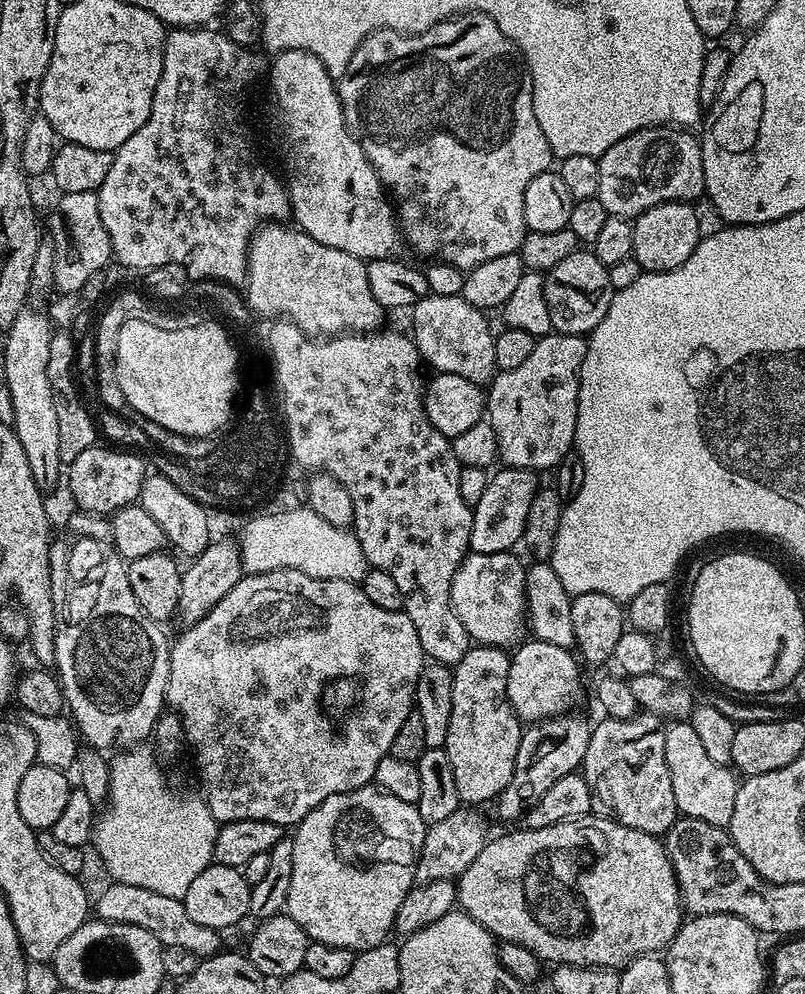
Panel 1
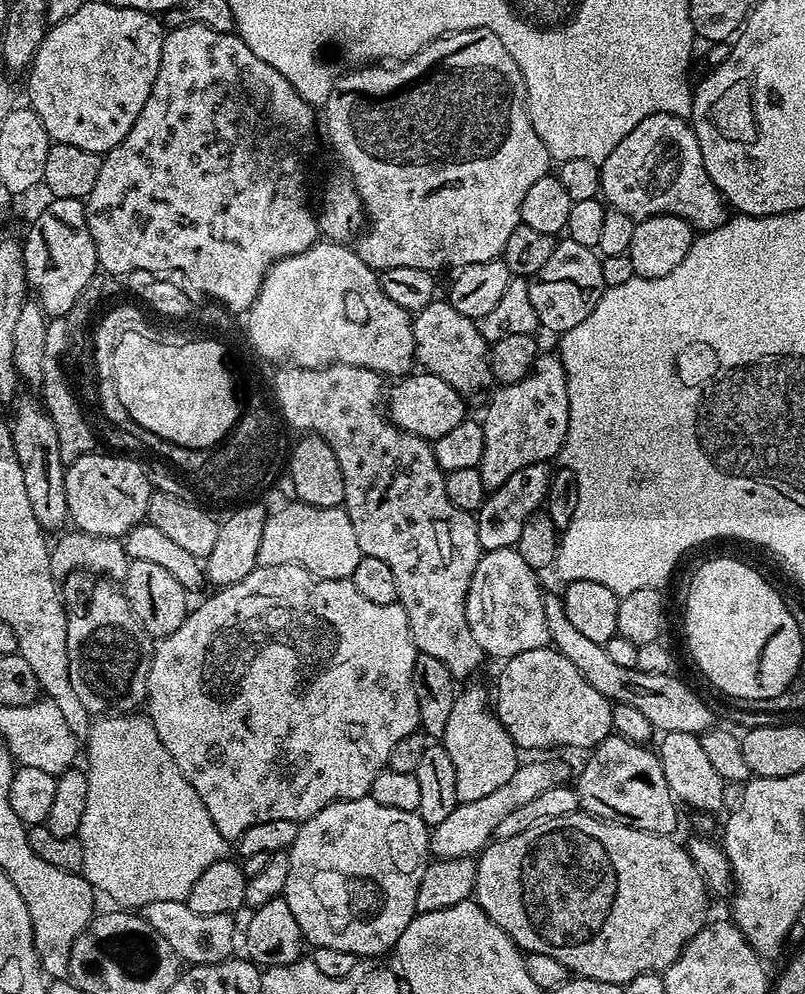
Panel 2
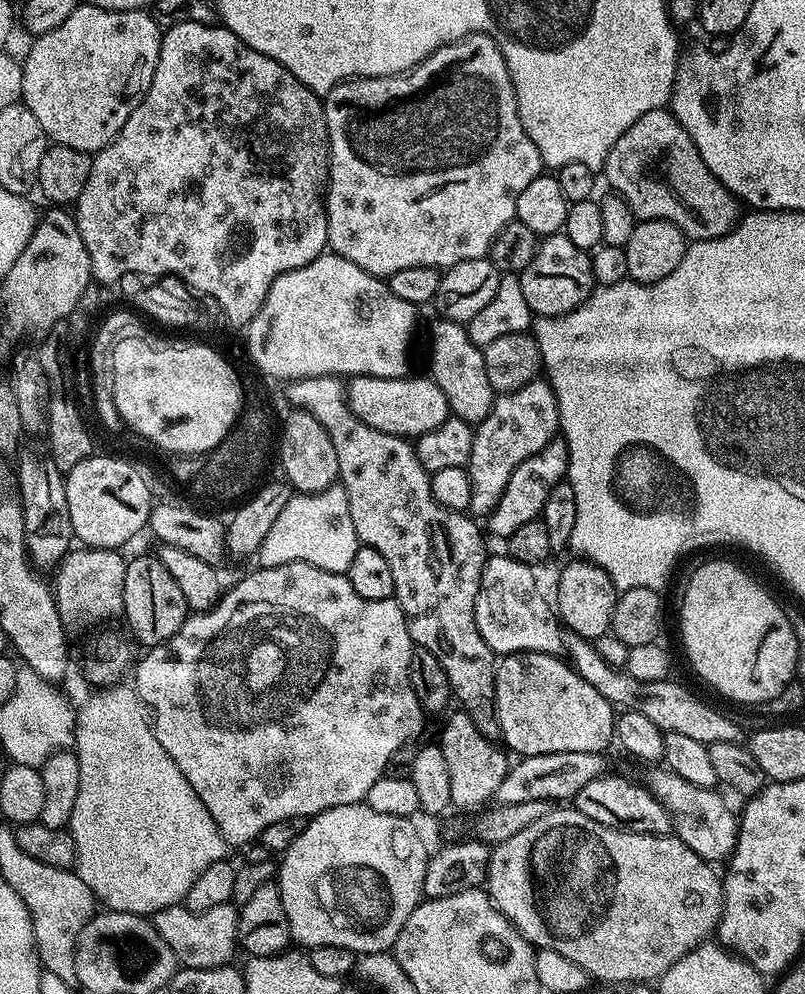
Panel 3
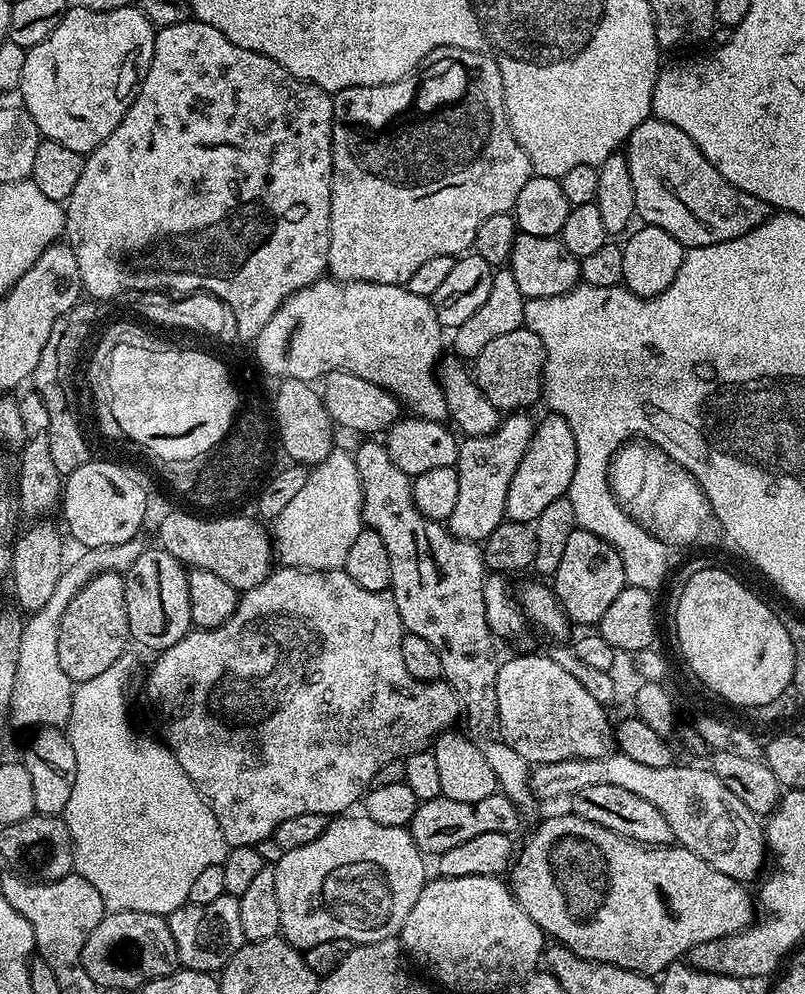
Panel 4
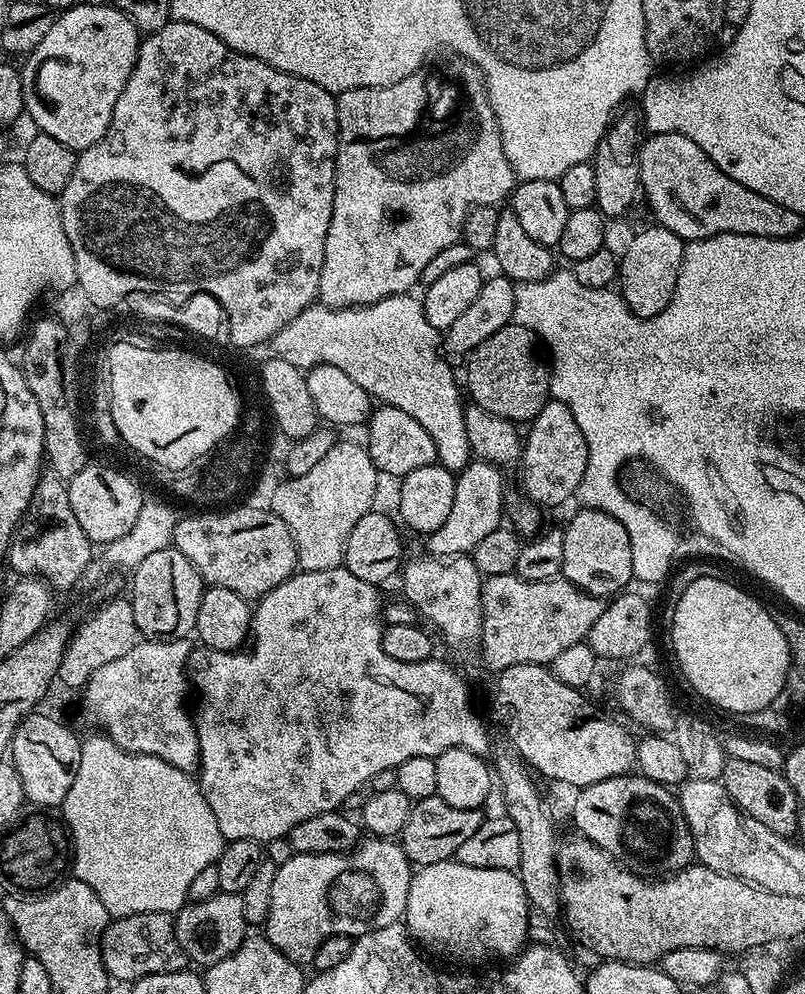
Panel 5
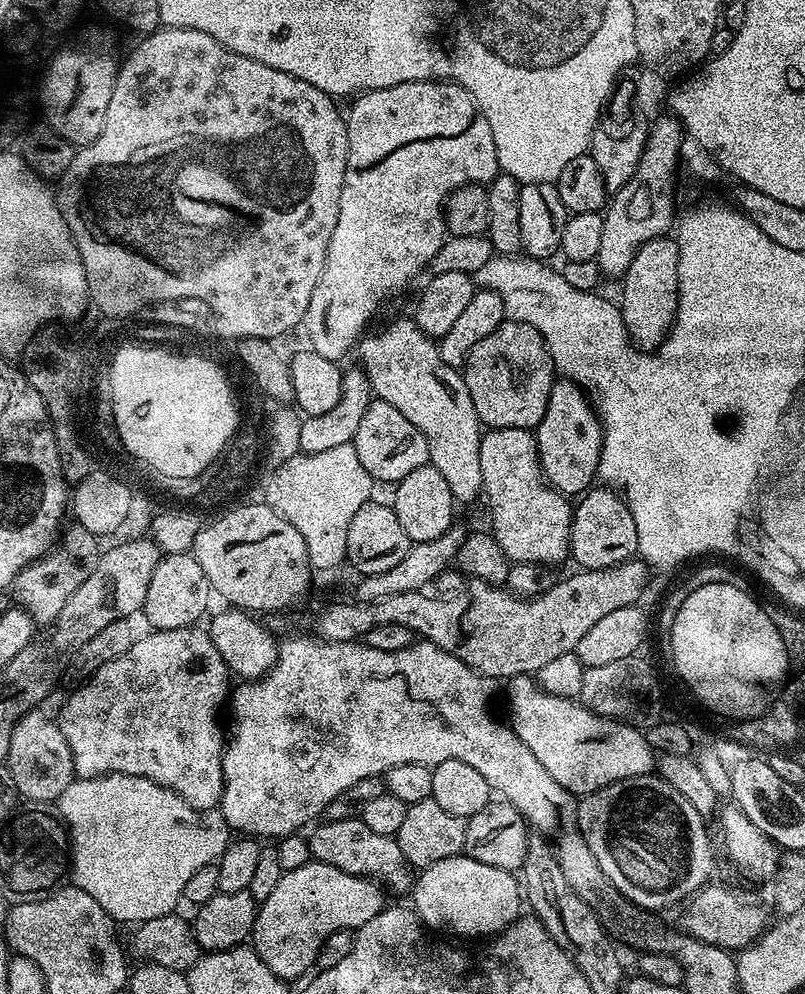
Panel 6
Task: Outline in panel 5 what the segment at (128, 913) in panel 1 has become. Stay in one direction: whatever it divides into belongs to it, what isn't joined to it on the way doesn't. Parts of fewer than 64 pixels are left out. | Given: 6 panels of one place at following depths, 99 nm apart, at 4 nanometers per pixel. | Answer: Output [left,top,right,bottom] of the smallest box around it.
[175,892,250,966]

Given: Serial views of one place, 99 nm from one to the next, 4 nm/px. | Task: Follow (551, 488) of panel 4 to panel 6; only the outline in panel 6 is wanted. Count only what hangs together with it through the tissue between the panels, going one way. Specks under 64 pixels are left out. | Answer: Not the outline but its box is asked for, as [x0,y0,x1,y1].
[534,378,604,498]

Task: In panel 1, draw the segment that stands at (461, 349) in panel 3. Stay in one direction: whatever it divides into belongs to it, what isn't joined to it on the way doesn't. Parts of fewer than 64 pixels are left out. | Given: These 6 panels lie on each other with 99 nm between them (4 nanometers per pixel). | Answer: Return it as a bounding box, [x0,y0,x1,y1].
[410,295,497,386]

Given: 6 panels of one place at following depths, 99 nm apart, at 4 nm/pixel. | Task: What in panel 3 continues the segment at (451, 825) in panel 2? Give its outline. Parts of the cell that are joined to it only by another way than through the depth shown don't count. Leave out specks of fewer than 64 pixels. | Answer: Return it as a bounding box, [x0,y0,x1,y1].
[495,752,609,804]

